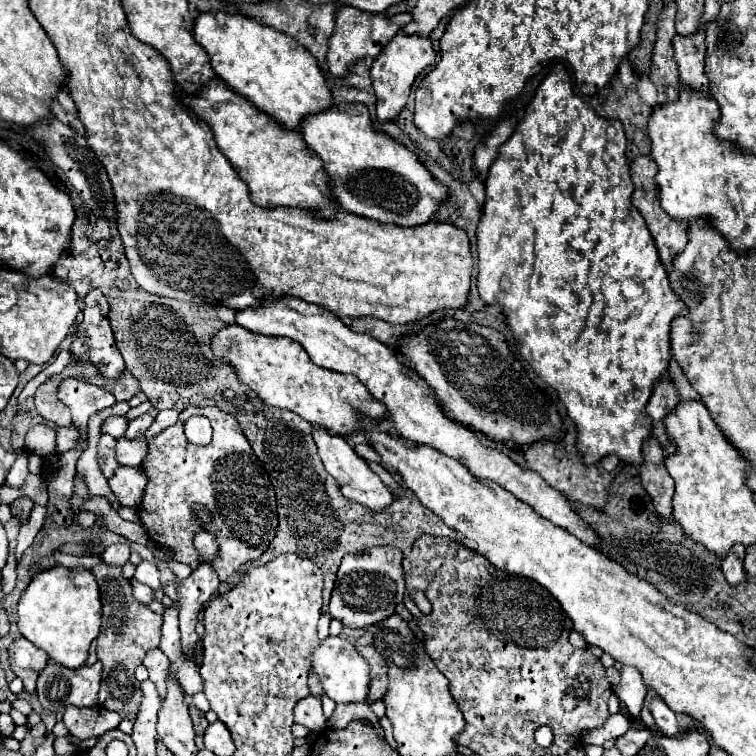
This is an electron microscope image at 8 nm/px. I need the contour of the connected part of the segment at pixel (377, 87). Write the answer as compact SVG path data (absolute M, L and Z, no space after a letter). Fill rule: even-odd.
M396 34L384 46L384 50L378 54L378 58L374 60L374 64L370 68L372 86L374 86L374 92L378 98L376 100L376 118L380 124L394 120L400 114L400 110L404 110L416 76L432 62L434 62L434 50L432 50L432 42L428 38Z

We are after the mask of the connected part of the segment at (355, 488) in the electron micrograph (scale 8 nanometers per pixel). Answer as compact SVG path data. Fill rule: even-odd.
M314 428L312 436L314 436L314 442L316 442L316 446L318 446L318 454L320 454L320 458L322 458L322 464L324 464L324 468L326 468L326 472L338 482L340 492L342 492L348 500L354 500L354 502L362 504L364 508L368 508L368 510L372 510L372 512L382 512L384 508L392 506L392 502L394 502L392 492L384 486L384 482L380 480L380 476L374 474L374 472L368 468L366 460L360 458L360 456L354 452L354 448L352 448L342 436L330 434L330 432L324 430L324 428Z

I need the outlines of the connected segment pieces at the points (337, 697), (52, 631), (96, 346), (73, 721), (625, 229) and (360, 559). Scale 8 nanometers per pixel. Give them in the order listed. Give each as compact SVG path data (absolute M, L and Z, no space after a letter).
M326 638L320 642L320 646L312 654L312 668L320 676L320 684L324 688L324 694L330 696L336 704L350 704L350 702L368 702L368 686L370 686L370 666L368 662L358 654L358 650L342 638Z
M54 566L34 574L18 602L18 630L34 646L46 650L48 658L66 668L78 668L88 658L92 640L100 634L102 604L100 590L90 570Z
M92 290L86 298L84 298L84 310L82 310L82 322L78 324L78 330L76 330L76 338L74 342L70 344L70 352L72 352L72 358L76 362L92 362L92 366L96 366L100 370L100 374L104 378L110 378L110 380L116 380L120 378L120 374L124 374L126 366L124 366L124 360L122 360L122 354L114 342L114 334L112 334L112 328L108 324L108 300L104 298L104 294L100 290Z
M68 706L64 712L64 726L70 730L72 736L76 738L98 738L106 734L112 728L118 728L120 716L116 712L104 710L102 706L94 708L76 708Z
M562 63L554 66L546 80L536 88L532 102L528 104L524 118L518 122L514 134L500 146L500 154L496 162L488 170L486 178L486 204L482 212L482 220L478 224L478 292L484 304L500 304L502 314L514 336L514 346L520 356L532 366L532 370L552 386L562 404L568 410L568 416L576 424L578 440L576 448L584 462L596 464L608 454L616 454L626 464L640 466L644 462L642 446L644 440L652 432L652 422L644 414L644 404L652 396L654 384L662 380L662 374L668 372L668 364L672 360L670 354L670 322L678 314L686 314L686 306L680 298L672 292L668 274L658 260L658 252L654 240L646 228L642 214L634 208L632 196L632 180L630 180L630 166L626 160L626 136L622 124L618 120L600 118L580 96L574 94L570 76Z
M376 546L364 554L348 554L344 556L338 578L330 598L330 616L340 620L348 628L368 628L382 618L388 618L396 612L396 608L404 600L404 572L402 572L402 552L394 546Z

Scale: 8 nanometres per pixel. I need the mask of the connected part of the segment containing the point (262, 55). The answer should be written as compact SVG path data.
M200 12L194 20L194 40L210 56L214 72L234 90L252 100L284 128L298 128L306 114L332 106L332 94L316 58L292 36L270 28L242 12Z

